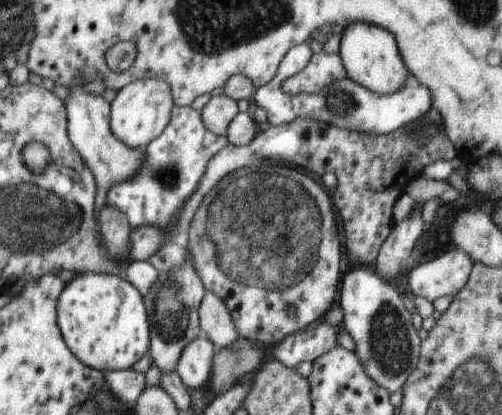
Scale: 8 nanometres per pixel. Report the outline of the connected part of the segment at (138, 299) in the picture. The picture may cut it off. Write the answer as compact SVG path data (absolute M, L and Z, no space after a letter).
M76 274L57 300L57 326L67 348L85 366L105 374L131 368L152 346L151 316L144 295L122 275Z

